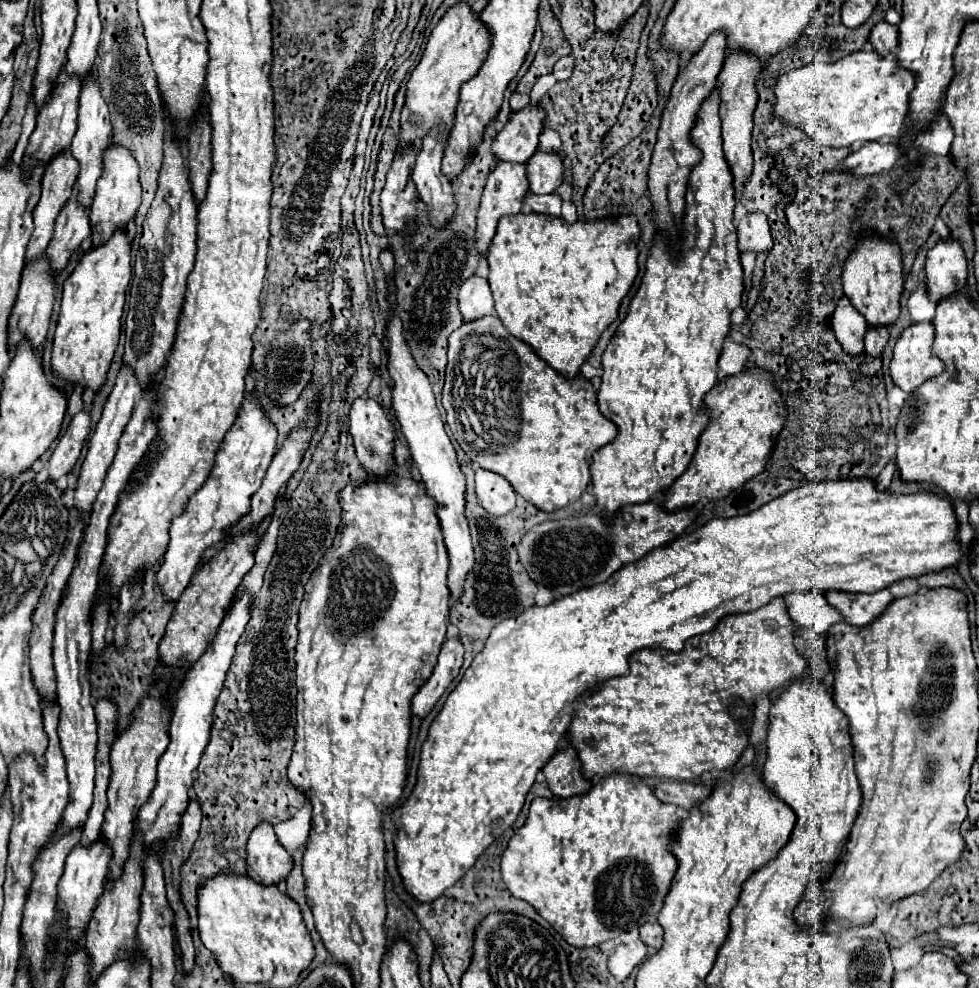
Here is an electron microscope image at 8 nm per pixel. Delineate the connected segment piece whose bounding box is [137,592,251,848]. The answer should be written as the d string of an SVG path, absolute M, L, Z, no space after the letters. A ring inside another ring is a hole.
M243 592L227 610L227 614L225 614L225 618L217 630L217 636L209 644L207 652L191 666L191 670L185 676L185 682L177 690L173 720L171 720L171 728L169 728L171 742L169 742L169 746L167 746L167 750L161 756L159 766L157 766L157 786L155 786L149 802L143 804L143 808L139 810L139 816L137 816L139 818L137 826L143 832L145 848L149 848L149 844L153 844L157 840L167 842L169 838L173 838L177 834L181 814L189 802L189 788L193 786L193 778L195 778L199 758L201 758L201 754L207 748L209 738L211 738L215 700L223 688L225 674L227 674L231 658L235 654L235 644L237 644L239 636L243 634L245 624L251 618L249 606L251 606L251 596L249 596L249 592Z

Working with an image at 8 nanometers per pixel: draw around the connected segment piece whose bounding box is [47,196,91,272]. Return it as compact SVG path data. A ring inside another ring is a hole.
M73 196L69 204L61 208L61 216L57 216L53 240L49 242L47 254L49 254L53 272L65 268L71 252L77 250L83 238L87 238L89 234L91 234L89 212L85 212L85 208L77 208L77 196Z

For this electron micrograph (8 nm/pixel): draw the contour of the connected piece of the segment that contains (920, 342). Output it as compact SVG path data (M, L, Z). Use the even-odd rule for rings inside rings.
M919 322L909 326L895 344L891 360L891 378L893 382L913 394L925 380L945 372L943 360L931 354L933 344L933 324Z

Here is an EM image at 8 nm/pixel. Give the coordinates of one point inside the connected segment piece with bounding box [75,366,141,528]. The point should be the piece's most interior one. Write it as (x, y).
(103, 444)

